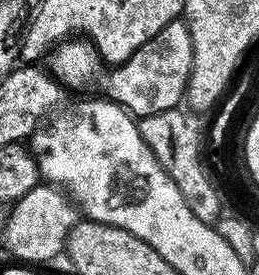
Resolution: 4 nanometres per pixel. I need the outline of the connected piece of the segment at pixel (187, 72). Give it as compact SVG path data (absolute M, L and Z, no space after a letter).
M178 18L165 25L161 32L137 49L133 57L112 67L103 62L92 41L64 40L54 48L50 56L49 71L68 90L81 89L85 84L94 83L100 96L126 108L128 114L140 119L176 110L182 104L191 75L192 53L192 35L186 20Z

